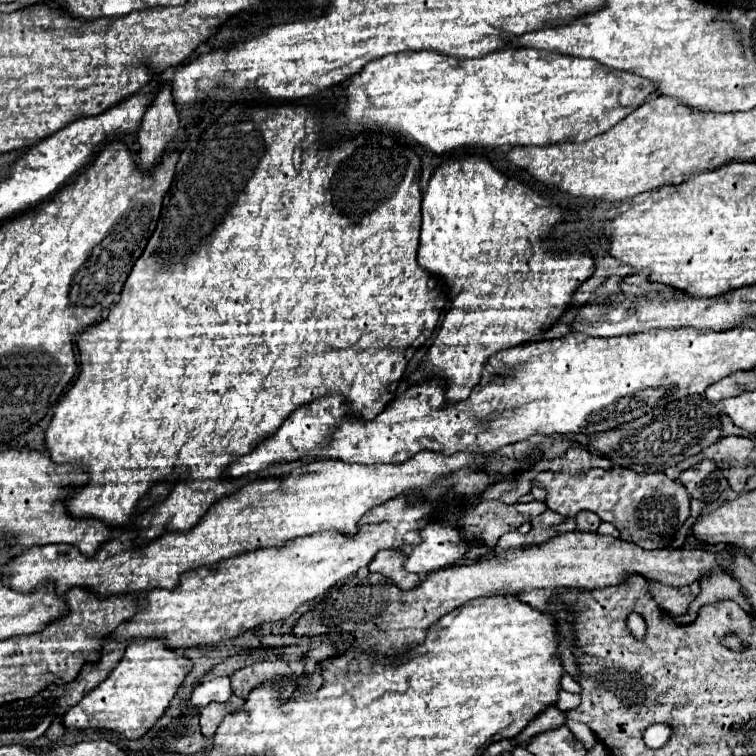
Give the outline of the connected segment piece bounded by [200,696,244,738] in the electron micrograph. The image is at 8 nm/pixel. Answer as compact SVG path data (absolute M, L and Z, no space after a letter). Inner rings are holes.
M230 696L230 700L226 700L224 704L212 702L212 704L208 704L206 708L202 708L202 712L200 712L200 728L202 728L202 734L204 734L206 738L212 738L214 732L216 732L216 728L218 728L218 724L222 722L222 718L224 718L226 714L234 712L234 710L240 710L240 708L242 708L240 704L244 704L242 698Z

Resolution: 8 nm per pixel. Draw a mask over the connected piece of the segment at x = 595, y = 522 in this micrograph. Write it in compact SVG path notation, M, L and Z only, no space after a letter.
M588 510L578 512L574 520L576 520L576 530L578 530L578 532L594 533L598 530L598 526L600 526L600 518L598 518L596 514L588 512Z

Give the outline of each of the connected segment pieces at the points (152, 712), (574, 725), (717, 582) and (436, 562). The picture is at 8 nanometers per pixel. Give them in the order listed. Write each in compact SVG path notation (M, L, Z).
M146 640L142 644L128 644L126 656L108 674L108 678L88 692L76 706L72 706L62 724L66 728L106 728L124 734L130 740L138 740L150 730L156 720L166 712L184 676L190 672L192 662L168 650L162 640Z
M566 720L566 726L570 728L570 732L584 744L584 748L592 748L592 744L596 742L596 736L592 734L592 730L582 724L582 722L574 722L574 720Z
M716 568L712 570L710 574L702 576L700 578L700 594L694 598L694 602L688 606L686 614L680 614L680 616L670 616L674 622L678 624L688 624L696 618L698 614L698 608L702 608L704 604L710 604L710 602L716 602L716 600L734 600L738 602L744 610L750 612L750 606L746 602L746 598L742 596L742 590L740 590L740 584L728 576L724 570Z
M430 522L420 530L422 542L412 546L404 570L414 574L428 574L464 558L466 548L460 540L456 524Z

